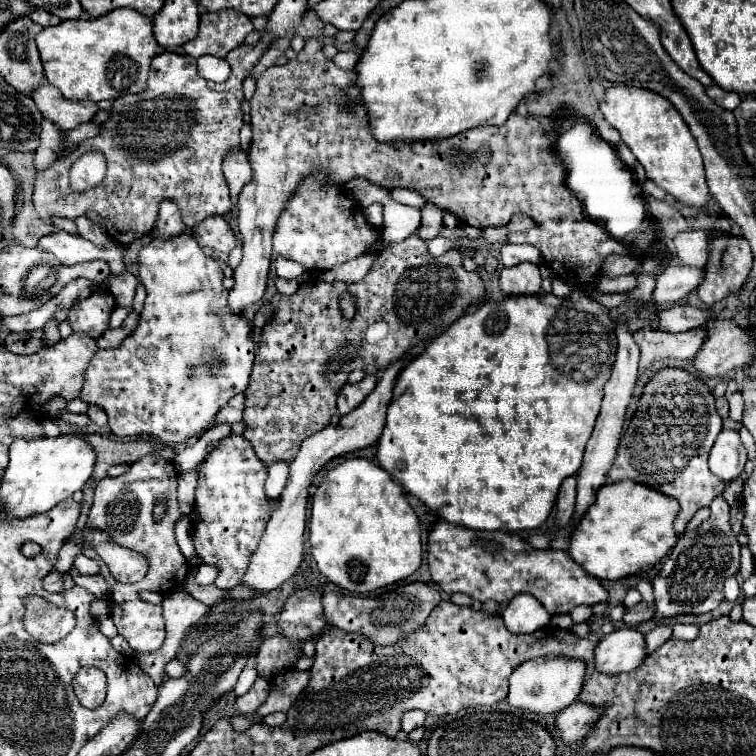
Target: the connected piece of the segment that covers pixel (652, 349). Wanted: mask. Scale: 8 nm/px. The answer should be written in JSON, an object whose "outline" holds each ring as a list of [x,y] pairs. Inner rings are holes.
{"outline":[[[639,329],[633,339],[639,343],[641,349],[641,361],[639,361],[639,373],[645,373],[647,367],[661,367],[669,365],[671,361],[685,361],[691,355],[695,355],[705,339],[705,331],[697,329],[669,335],[657,329]]]}

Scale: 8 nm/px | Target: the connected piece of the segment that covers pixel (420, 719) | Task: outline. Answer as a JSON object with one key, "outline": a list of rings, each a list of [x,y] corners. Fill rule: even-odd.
{"outline":[[[407,711],[407,713],[403,715],[403,719],[401,719],[401,729],[403,729],[405,733],[411,733],[413,729],[423,727],[425,719],[427,719],[427,713],[425,713],[425,711]]]}

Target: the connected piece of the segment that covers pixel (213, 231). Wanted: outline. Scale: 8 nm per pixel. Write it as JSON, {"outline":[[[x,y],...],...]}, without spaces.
{"outline":[[[213,215],[201,221],[201,225],[193,229],[193,237],[201,247],[215,249],[221,253],[231,253],[231,249],[237,245],[235,233],[221,215]]]}

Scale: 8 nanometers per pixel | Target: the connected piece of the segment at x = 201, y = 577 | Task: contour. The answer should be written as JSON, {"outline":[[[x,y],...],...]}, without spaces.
{"outline":[[[199,565],[197,567],[197,573],[195,573],[195,583],[197,585],[211,585],[213,584],[213,581],[215,581],[215,573],[217,569],[215,567],[209,567],[209,565]]]}

